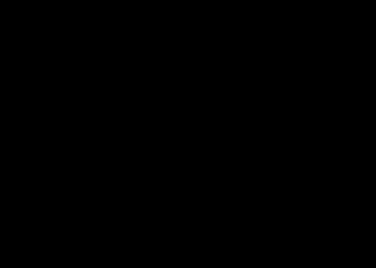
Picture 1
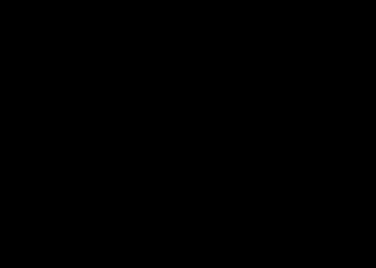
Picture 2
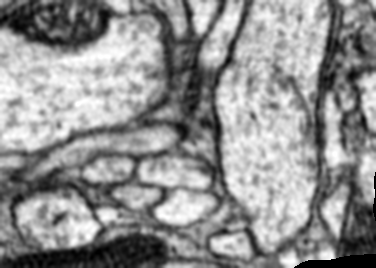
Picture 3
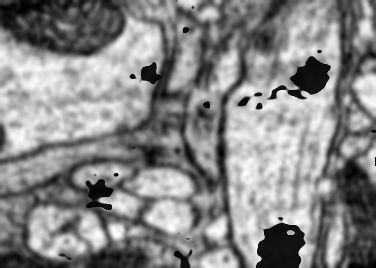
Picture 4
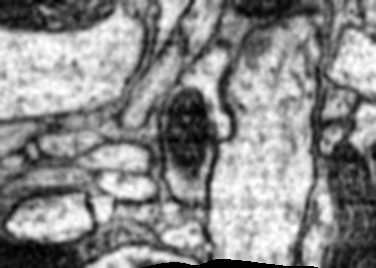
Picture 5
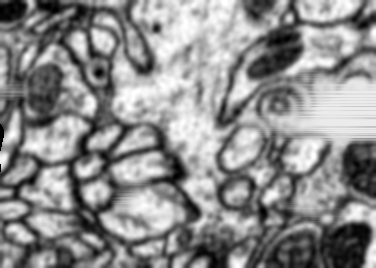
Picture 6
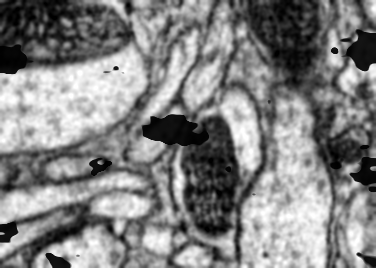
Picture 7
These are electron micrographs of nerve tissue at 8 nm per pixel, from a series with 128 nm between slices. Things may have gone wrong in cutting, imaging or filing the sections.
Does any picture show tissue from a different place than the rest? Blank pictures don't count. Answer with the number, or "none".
6

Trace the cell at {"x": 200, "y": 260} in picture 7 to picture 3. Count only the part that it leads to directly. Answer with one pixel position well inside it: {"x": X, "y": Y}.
{"x": 232, "y": 246}

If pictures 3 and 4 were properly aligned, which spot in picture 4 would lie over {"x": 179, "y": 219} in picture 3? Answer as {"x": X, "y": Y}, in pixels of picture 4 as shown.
{"x": 186, "y": 232}

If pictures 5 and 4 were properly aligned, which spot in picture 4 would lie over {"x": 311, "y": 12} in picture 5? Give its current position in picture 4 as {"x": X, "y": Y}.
{"x": 320, "y": 22}

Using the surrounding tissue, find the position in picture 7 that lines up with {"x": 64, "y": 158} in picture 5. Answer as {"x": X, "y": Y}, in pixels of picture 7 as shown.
{"x": 87, "y": 183}

